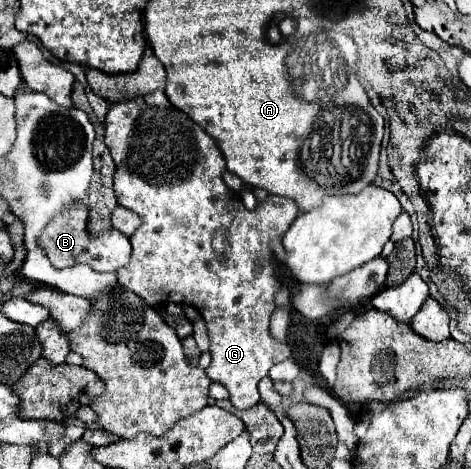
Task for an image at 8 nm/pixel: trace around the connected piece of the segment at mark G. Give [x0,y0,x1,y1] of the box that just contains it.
[105,92,299,410]

